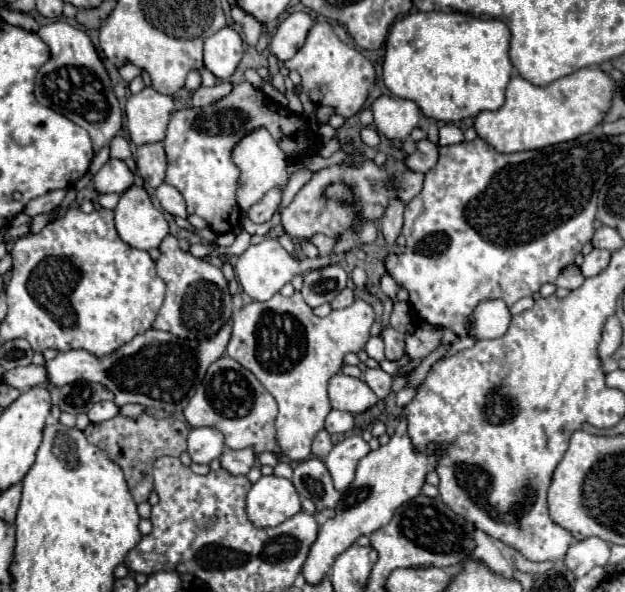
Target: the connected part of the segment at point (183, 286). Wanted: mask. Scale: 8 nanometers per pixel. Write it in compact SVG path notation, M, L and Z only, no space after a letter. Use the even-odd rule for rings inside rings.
M167 235L159 247L161 257L157 259L157 275L165 281L167 293L165 303L157 313L153 329L169 331L179 339L207 339L219 333L223 325L231 323L231 295L223 271L211 263L205 263L191 253L179 249L177 237Z

